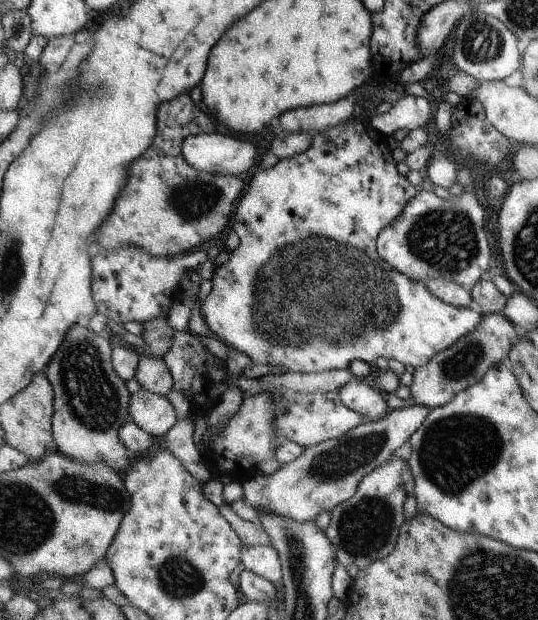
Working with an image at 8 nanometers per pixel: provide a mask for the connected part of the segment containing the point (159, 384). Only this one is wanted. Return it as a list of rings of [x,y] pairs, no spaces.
[[[142,356],[136,378],[143,388],[165,396],[175,388],[175,375],[163,356]]]

